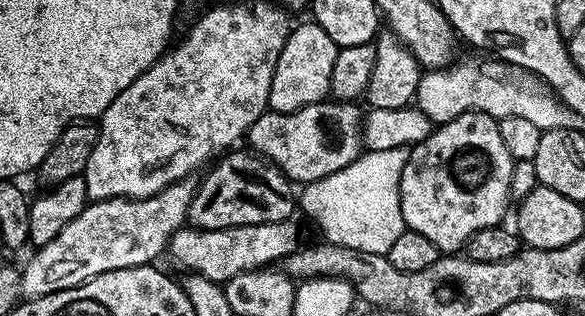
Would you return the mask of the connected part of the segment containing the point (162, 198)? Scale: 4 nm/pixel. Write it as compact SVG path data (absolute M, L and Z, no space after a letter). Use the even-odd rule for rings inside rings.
M194 177L182 178L179 182L174 182L172 186L167 186L161 192L157 192L148 198L106 198L100 202L92 201L83 211L49 244L38 247L34 251L35 255L24 265L21 270L21 295L24 299L40 298L46 294L56 294L62 290L68 290L74 286L80 286L82 282L87 282L90 278L101 276L105 272L113 272L121 268L130 266L149 266L156 260L159 253L168 249L171 238L178 230L184 229L188 221L187 213L191 207L191 201L197 189L197 182Z

